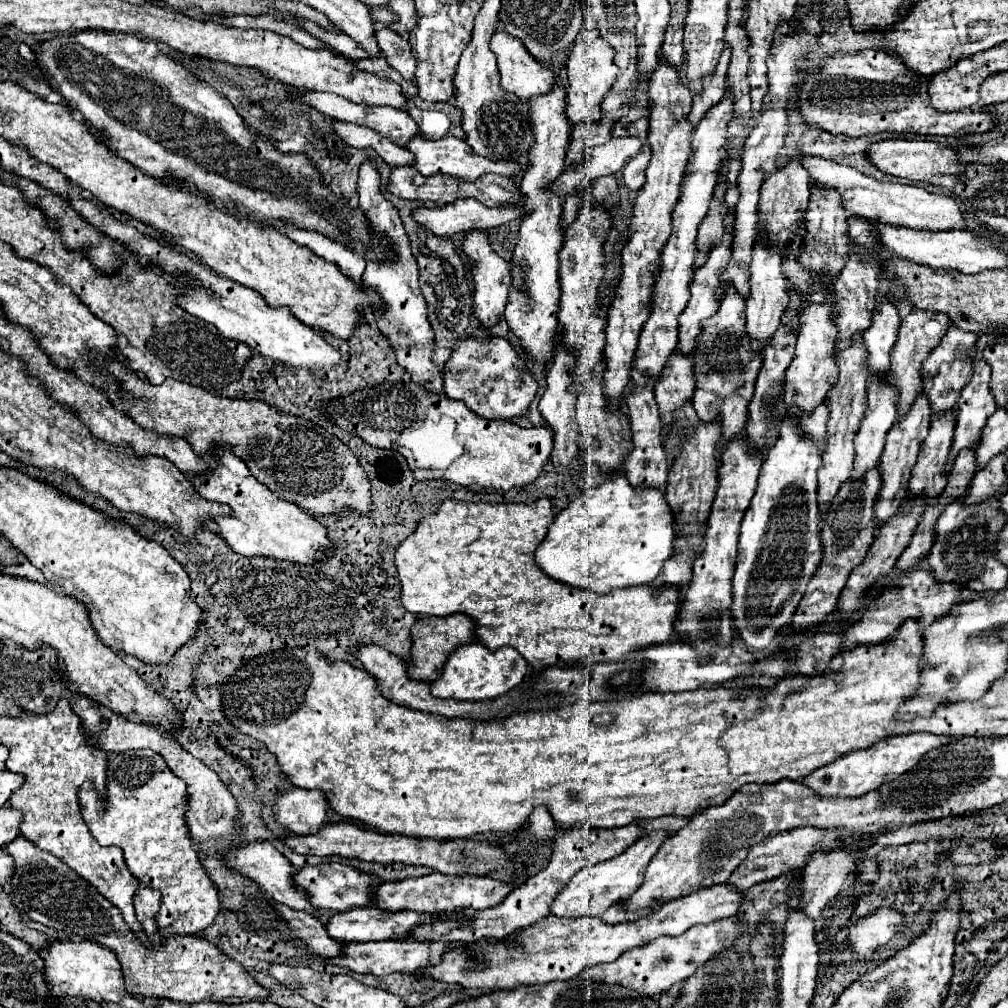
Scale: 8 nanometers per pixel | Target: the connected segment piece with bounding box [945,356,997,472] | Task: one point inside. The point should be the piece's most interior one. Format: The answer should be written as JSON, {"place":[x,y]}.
{"place":[976,404]}

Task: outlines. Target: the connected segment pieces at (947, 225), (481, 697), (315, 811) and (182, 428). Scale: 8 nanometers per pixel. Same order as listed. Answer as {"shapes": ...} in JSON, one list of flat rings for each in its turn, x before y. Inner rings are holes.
{"shapes":[[[803,156,803,164,809,170,811,182,819,182,823,186,835,188,841,194,843,206,849,214,865,216,869,220,885,220,885,224,897,224,903,228,917,228,917,230,967,230,967,222,955,198,945,194,931,194,913,184,893,184,893,182,877,182,861,174,855,168,841,166,837,162,817,158,817,156]],[[471,642,459,646,449,654,449,662,441,672,441,680,435,680,431,684,431,694,439,698,455,698,465,702,491,702,519,686,527,676,527,666,527,660,521,658,519,652,511,646,493,652,481,642]],[[285,790,277,796,273,812,279,824,287,826,293,834,315,834,329,822,329,804,323,792,317,790]],[[97,356,95,366,109,368,109,372,125,384,125,390,137,398,149,400,149,408,137,402,129,412,141,428,149,428,157,434,181,436,191,444,193,452,207,460,213,460,215,446,229,444,233,454,239,456,249,466,251,474,275,492,275,496,297,504,313,516,335,514,343,508,355,510,361,516,371,512,371,486,351,448,307,418,285,414,257,400,231,400,177,380,165,380,165,384,153,386,137,378,129,368,123,368,120,361,103,356]]]}

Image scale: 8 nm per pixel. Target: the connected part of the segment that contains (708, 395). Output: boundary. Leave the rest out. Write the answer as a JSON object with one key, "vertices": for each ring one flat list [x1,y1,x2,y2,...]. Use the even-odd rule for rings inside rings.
{"vertices":[[727,284,725,296,717,314,703,322,701,336,697,336,697,348,693,348,695,366,695,394,693,408,703,422,721,420,723,442,739,436,747,424,747,404,753,398,755,378,763,364,761,352,753,352,749,336,745,336,745,298,739,296,733,284]]}

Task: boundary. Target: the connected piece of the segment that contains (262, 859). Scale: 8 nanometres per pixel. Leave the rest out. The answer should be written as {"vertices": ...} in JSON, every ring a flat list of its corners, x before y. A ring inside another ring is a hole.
{"vertices":[[249,842,249,844,243,844,243,846,233,848,231,852,227,852,225,858,227,858,227,866,229,866,229,868,241,872,245,878,255,880,263,890,269,892,269,896,271,896,275,902,287,904,287,906,293,908,293,910,311,912,311,914,317,916,323,924,327,924,327,920,331,920,331,916,337,914,337,912,333,912,333,910,317,910,317,908,313,908,311,898,307,896,307,892,301,892,301,888,297,888,297,886,293,884,295,866,293,866,271,842]]}

